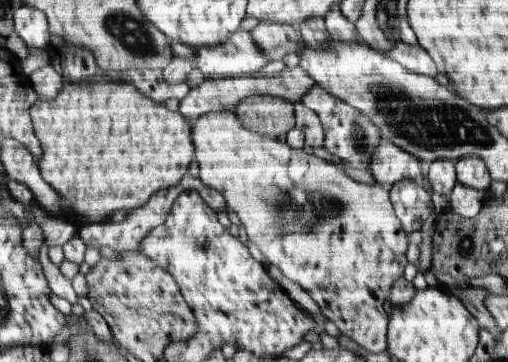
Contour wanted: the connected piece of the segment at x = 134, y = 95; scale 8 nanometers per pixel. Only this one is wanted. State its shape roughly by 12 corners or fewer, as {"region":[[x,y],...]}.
{"region":[[125,79],[30,110],[78,226],[147,204],[196,157],[183,114]]}

